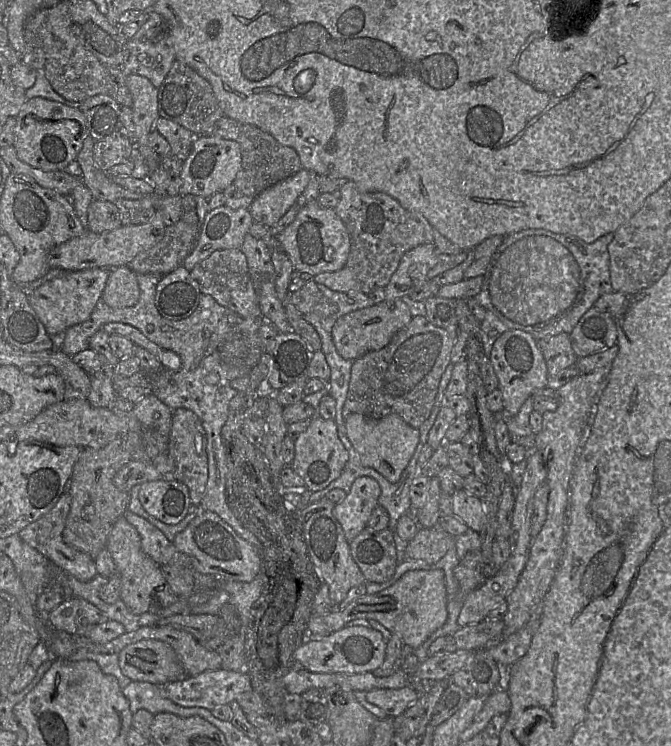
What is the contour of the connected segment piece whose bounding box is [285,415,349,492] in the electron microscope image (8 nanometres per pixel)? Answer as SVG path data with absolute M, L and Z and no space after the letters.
M318 415L310 420L308 428L304 432L302 432L295 440L294 450L294 459L291 465L285 466L291 466L292 469L302 477L305 482L305 488L307 488L310 492L317 492L319 490L322 490L327 487L332 481L337 479L341 475L349 458L348 451L338 437L335 421L323 419Z

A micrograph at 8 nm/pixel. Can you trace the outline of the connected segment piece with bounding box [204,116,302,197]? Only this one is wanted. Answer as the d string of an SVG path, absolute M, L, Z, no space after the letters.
M223 116L214 124L210 133L204 135L234 140L240 145L241 168L233 184L245 196L256 197L267 188L302 169L299 156L292 147L280 144L272 135L256 126L239 123L234 119Z

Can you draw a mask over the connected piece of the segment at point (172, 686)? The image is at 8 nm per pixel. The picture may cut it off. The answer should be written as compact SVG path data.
M219 668L188 675L182 680L161 684L159 688L162 696L178 705L211 710L217 705L230 704L252 686L246 671Z

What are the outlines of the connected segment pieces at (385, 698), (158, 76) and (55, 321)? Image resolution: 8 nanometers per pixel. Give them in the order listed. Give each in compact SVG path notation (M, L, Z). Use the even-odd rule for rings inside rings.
M411 686L399 689L378 688L365 692L366 700L394 718L413 704L420 694Z
M147 11L147 16L146 23L127 40L129 58L123 70L125 76L143 76L159 88L176 60L176 55L164 17L154 11Z
M103 268L67 272L28 292L29 304L48 335L64 333L66 329L86 321L101 299L109 275L109 269Z

